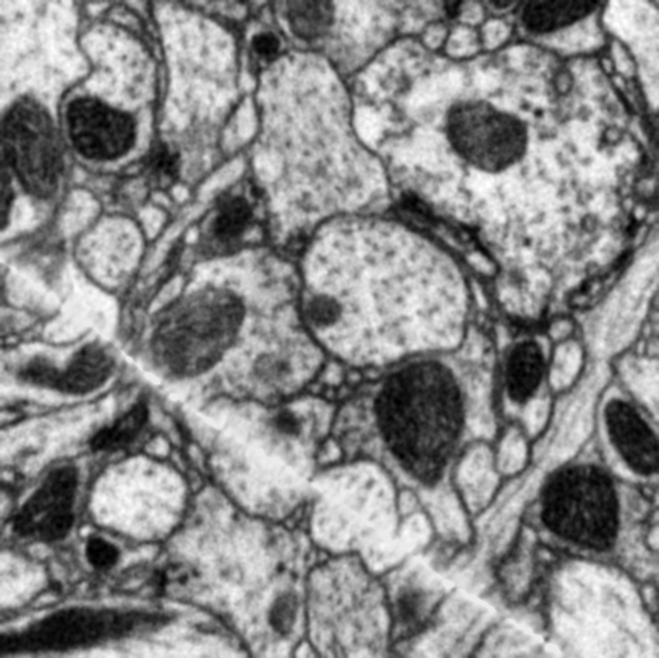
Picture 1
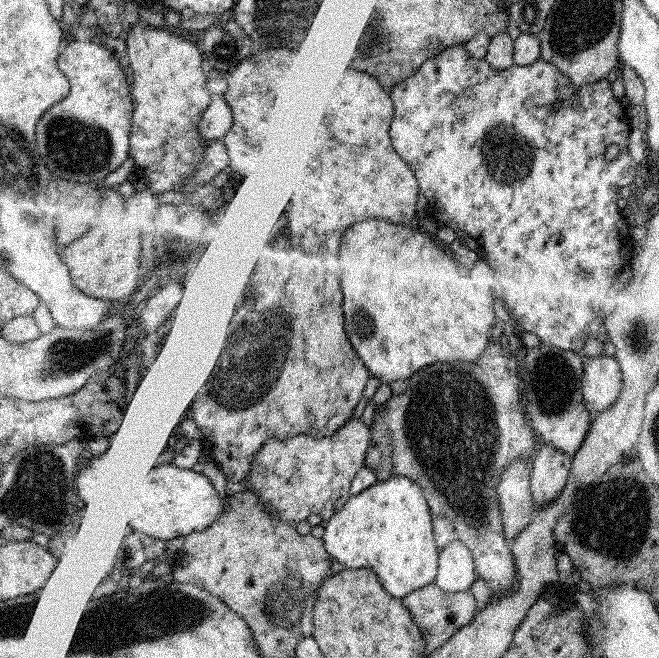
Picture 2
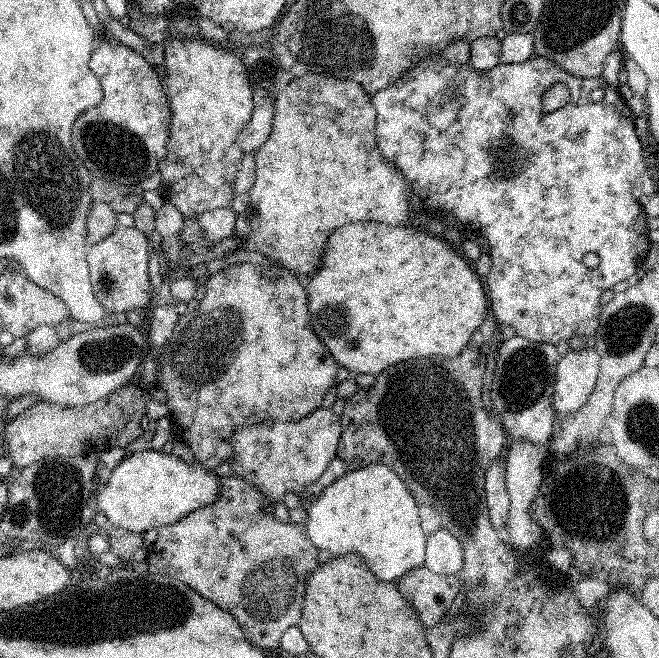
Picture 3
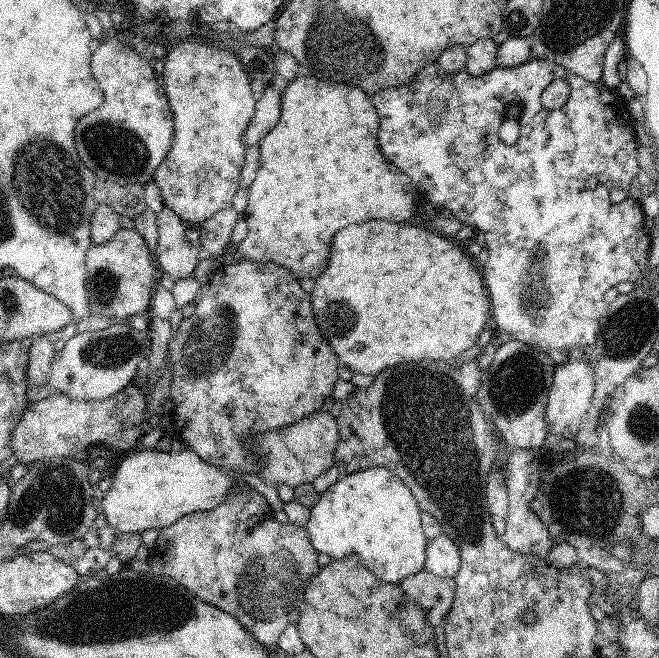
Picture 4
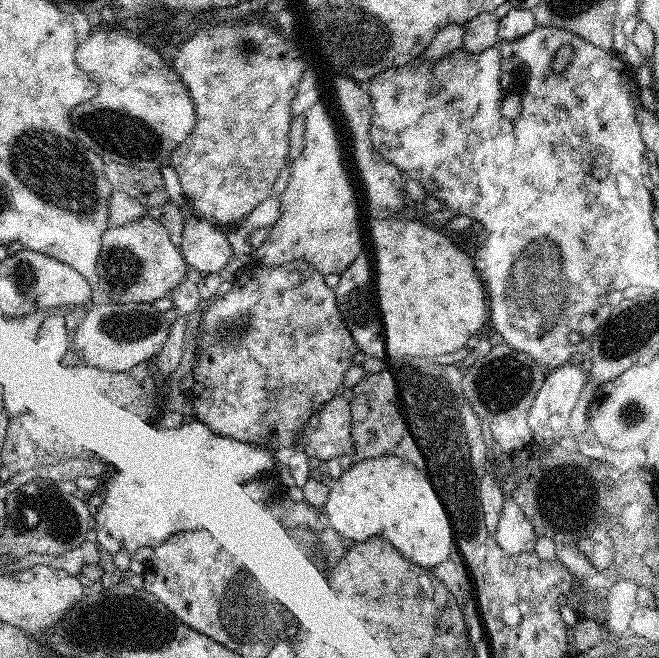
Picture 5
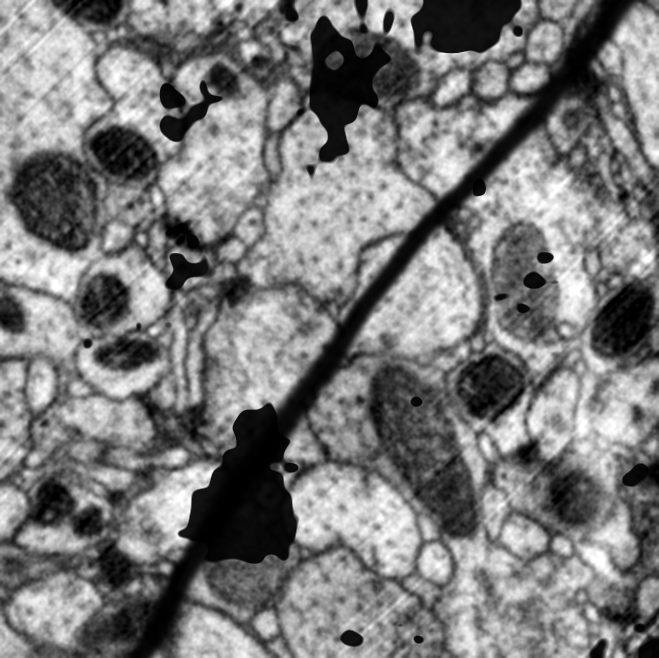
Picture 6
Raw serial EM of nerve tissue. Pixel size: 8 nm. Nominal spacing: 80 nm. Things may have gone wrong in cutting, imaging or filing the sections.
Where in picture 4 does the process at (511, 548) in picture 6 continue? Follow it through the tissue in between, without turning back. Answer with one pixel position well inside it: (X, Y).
(525, 534)

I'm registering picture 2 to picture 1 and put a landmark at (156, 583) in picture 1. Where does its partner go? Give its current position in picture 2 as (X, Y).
(173, 574)

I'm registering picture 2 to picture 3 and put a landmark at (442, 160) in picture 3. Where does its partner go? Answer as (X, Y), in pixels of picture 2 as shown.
(450, 160)

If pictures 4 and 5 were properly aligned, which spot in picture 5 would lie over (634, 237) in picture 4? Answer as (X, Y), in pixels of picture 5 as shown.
(645, 239)

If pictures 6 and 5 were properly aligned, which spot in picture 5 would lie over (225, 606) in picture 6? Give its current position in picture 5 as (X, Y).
(235, 647)

